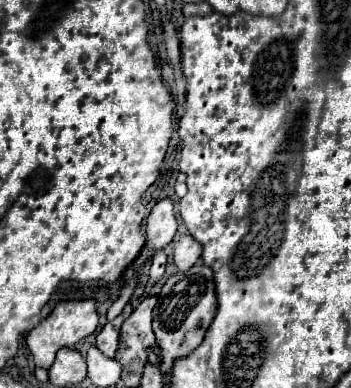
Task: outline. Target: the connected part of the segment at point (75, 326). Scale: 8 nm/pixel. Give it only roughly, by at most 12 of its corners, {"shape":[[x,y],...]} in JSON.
{"shape":[[62,301],[26,337],[36,367],[98,325],[96,303]]}

